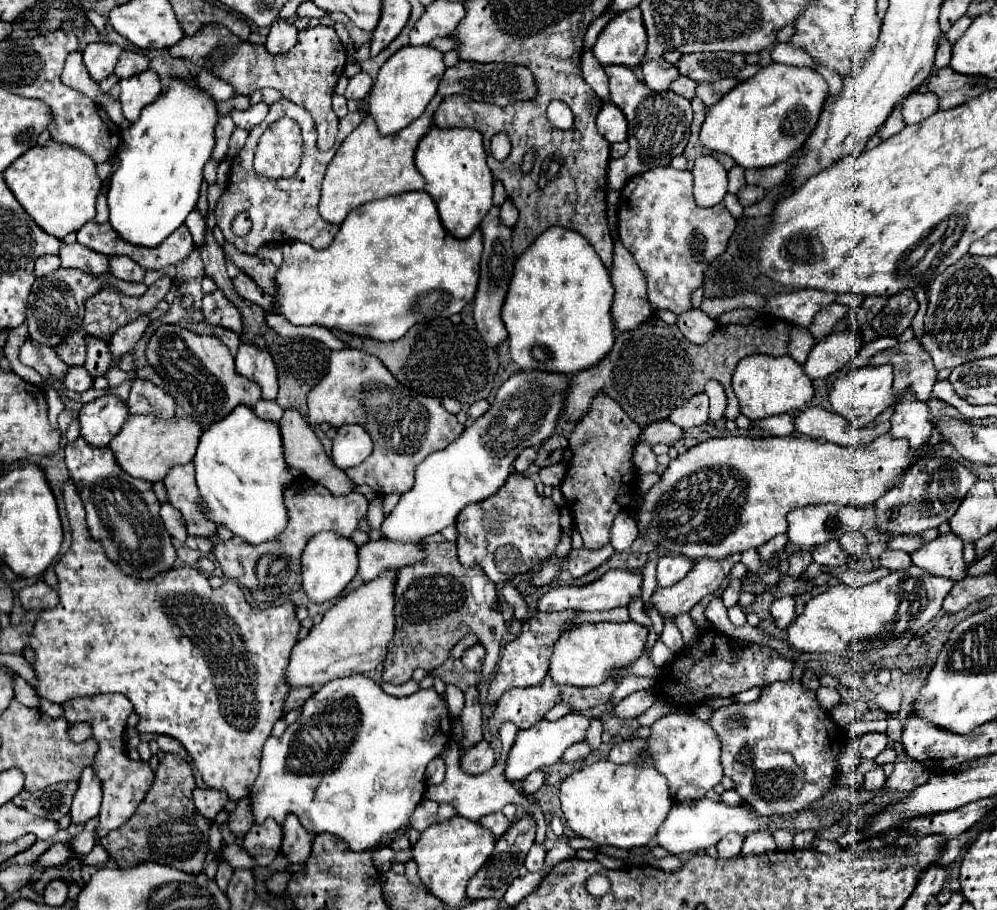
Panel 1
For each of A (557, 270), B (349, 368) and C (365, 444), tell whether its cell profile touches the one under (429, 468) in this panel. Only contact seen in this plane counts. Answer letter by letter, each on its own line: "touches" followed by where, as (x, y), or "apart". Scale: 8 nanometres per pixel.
A: touches (545, 372)
B: touches (432, 454)
C: apart

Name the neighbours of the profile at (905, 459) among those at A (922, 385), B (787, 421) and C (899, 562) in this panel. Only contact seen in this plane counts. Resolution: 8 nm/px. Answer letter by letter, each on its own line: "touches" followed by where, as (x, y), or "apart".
A: apart
B: touches (783, 435)
C: apart

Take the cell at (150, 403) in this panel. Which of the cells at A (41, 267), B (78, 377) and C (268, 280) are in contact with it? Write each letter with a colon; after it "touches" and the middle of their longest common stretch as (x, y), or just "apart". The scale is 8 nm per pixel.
A: apart
B: apart
C: apart

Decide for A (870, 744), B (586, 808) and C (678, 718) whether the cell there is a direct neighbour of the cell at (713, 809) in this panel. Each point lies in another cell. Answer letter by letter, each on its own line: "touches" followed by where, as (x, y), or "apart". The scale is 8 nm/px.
A: apart
B: touches (663, 819)
C: touches (689, 800)

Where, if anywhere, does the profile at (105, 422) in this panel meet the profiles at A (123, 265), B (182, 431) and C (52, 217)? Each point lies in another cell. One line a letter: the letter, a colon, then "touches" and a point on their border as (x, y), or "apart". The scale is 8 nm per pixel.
A: apart
B: touches (119, 431)
C: apart

